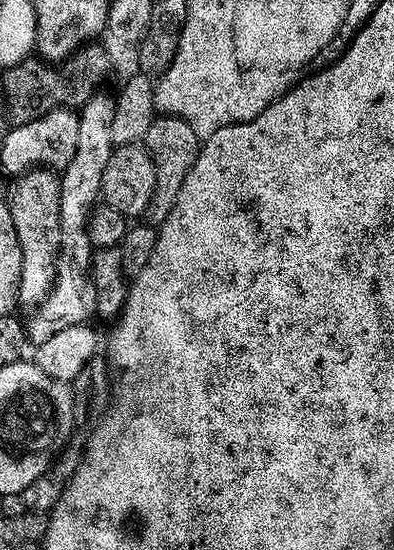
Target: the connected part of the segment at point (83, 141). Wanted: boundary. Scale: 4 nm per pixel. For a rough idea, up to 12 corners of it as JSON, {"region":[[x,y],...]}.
{"region":[[117,98],[82,104],[61,172],[58,272],[28,319],[37,345],[96,315],[86,228],[116,144]]}

